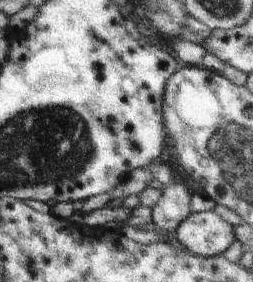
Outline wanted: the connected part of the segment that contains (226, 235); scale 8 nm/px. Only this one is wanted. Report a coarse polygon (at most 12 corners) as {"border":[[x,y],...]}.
{"border":[[213,211],[191,214],[176,233],[204,258],[237,242],[233,226]]}

